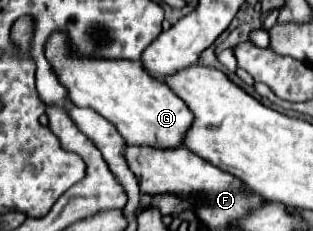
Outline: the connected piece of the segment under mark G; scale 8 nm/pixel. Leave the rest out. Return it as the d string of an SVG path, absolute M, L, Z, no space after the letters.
M55 32L47 42L47 58L63 86L67 86L69 98L77 106L93 108L97 114L115 124L129 146L155 146L169 150L185 146L183 138L195 116L165 82L151 78L139 62L75 58L69 50L67 38L59 32Z

